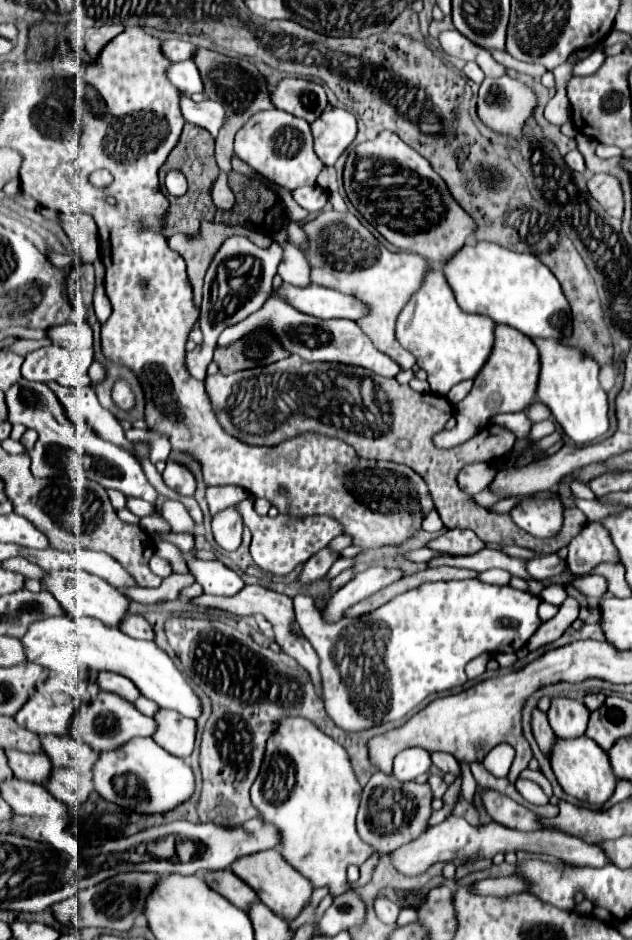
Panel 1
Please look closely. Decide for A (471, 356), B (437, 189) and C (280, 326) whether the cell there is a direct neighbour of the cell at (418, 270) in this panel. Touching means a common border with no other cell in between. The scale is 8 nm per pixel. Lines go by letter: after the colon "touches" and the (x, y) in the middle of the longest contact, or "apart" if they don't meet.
A: touches (399, 313)
B: touches (416, 253)
C: touches (375, 346)

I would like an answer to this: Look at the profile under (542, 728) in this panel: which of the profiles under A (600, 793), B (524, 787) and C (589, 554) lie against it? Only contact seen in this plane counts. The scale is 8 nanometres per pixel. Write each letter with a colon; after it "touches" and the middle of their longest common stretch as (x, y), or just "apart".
A: touches (551, 746)
B: apart
C: apart

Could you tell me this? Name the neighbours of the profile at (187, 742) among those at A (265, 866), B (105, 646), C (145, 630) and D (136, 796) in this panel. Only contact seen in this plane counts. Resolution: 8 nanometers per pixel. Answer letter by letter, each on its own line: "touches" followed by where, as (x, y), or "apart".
A: apart
B: touches (177, 712)
C: apart
D: touches (167, 750)

